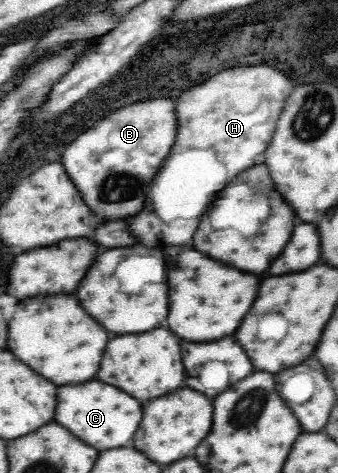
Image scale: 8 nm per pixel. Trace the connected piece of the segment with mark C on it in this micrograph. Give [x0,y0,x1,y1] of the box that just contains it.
[54,382,142,450]

